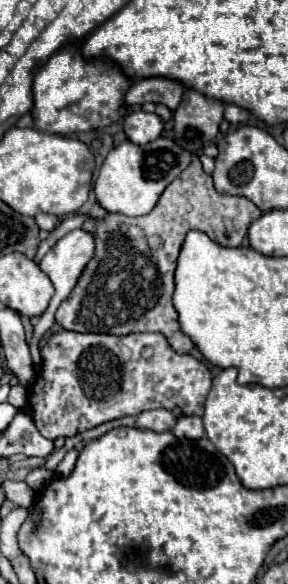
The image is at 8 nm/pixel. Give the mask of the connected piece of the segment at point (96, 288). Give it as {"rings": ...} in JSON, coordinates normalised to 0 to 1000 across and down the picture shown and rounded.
{"rings":[[[677,272],[559,334],[524,365],[448,372],[385,365],[365,375],[309,375],[288,392],[337,406],[330,437],[247,505],[205,522],[191,546],[219,563],[274,570],[566,570],[615,604],[656,604],[677,591],[622,570],[615,533],[601,529],[601,461],[615,433],[656,392],[712,396],[760,420],[830,423],[865,385],[906,372],[899,354],[858,337],[760,330],[740,303]]]}

